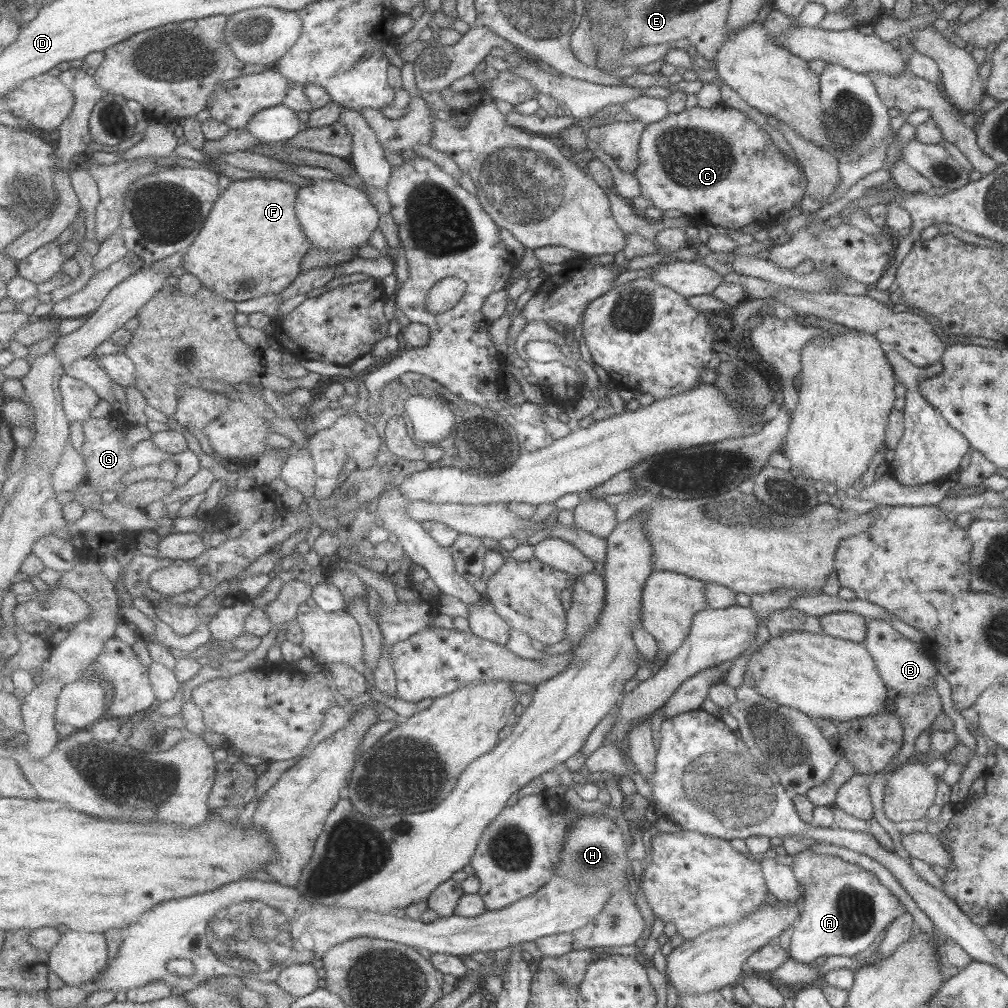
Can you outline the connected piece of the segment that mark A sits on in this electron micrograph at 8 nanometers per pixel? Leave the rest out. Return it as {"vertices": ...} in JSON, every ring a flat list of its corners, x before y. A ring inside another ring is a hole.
{"vertices":[[808,848,795,853,790,867,803,896,803,908,798,922,793,926,788,957,797,963,811,963,816,958,825,956,853,957,863,953,871,945,879,932,883,931,895,918,905,914,903,905,877,878,855,863,849,863,839,857,810,851]]}

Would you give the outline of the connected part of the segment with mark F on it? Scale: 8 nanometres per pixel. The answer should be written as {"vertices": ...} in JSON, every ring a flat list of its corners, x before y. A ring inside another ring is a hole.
{"vertices":[[267,175,232,181,214,204,199,237,185,250,182,262,185,272,194,275,201,286,235,302,283,292,301,274,303,259,312,248,296,210,300,188,291,186,289,178,287,183,284,177]]}

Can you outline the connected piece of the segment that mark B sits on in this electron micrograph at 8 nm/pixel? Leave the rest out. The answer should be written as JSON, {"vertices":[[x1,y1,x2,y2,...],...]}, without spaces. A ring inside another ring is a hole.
{"vertices":[[869,619,866,621,866,637,863,643,887,690,893,696,913,697,934,688,935,674,938,672,935,662,927,655,921,642,906,639,883,619]]}

